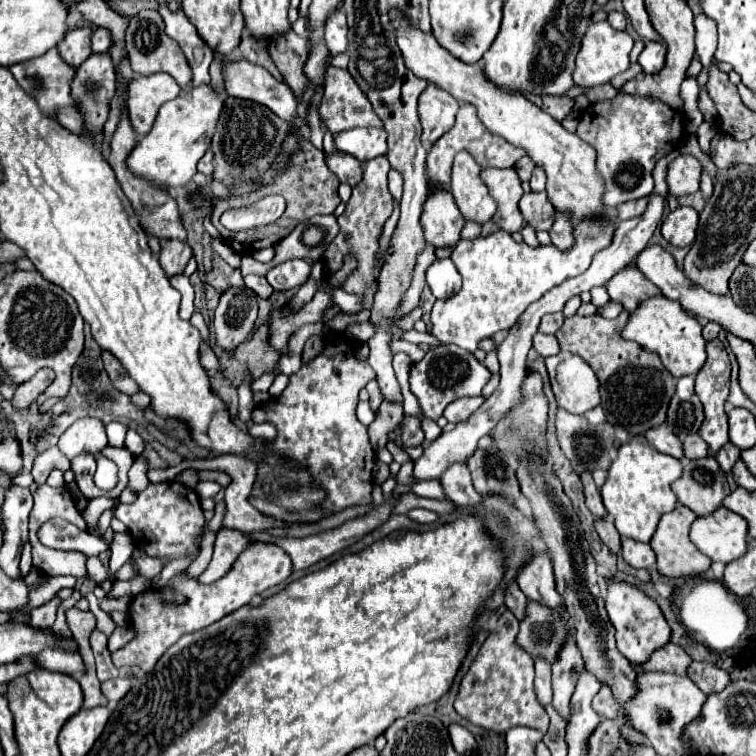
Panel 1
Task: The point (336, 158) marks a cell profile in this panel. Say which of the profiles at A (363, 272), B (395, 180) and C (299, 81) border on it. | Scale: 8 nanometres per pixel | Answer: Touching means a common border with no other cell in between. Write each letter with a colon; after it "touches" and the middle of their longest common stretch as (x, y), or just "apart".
A: touches (361, 174)
B: apart
C: apart

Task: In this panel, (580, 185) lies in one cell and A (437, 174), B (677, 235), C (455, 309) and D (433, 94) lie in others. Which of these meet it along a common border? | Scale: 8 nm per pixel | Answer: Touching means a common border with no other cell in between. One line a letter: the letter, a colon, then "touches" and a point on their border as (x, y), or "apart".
A: touches (491, 132)
B: apart
C: touches (588, 216)
D: touches (445, 90)

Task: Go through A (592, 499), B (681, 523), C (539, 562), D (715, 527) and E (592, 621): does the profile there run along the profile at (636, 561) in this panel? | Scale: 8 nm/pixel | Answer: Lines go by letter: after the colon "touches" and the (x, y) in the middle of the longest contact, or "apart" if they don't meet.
A: apart
B: touches (654, 554)
C: apart
D: apart
E: apart

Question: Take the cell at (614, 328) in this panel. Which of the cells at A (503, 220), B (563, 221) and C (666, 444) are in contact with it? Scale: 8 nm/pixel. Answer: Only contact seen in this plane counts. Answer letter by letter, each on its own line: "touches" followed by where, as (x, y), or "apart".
A: apart
B: apart
C: touches (653, 426)

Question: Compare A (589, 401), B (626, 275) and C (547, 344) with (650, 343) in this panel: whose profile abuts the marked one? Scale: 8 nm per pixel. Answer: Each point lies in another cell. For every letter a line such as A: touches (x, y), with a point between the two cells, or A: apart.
A: apart
B: touches (644, 302)
C: apart

